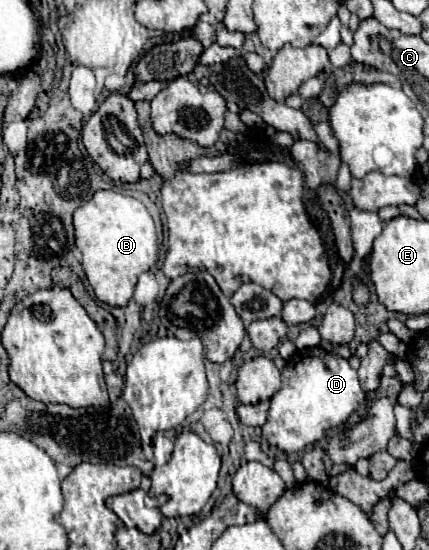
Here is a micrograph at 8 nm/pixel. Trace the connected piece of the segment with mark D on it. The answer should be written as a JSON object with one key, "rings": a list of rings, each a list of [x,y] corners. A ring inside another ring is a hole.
{"rings":[[[322,348],[298,350],[282,368],[282,388],[270,400],[270,414],[262,426],[262,436],[286,454],[304,450],[308,444],[318,442],[328,428],[344,424],[365,398],[358,372],[348,360]]]}

